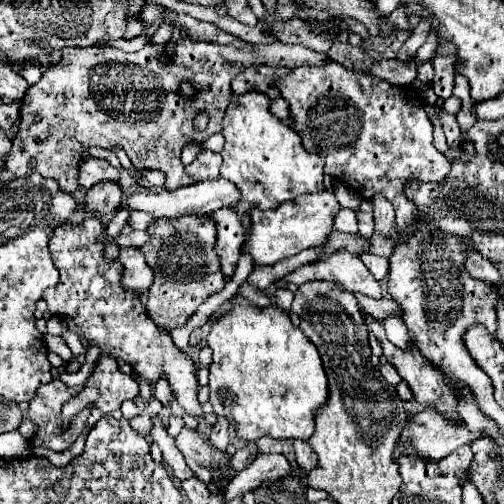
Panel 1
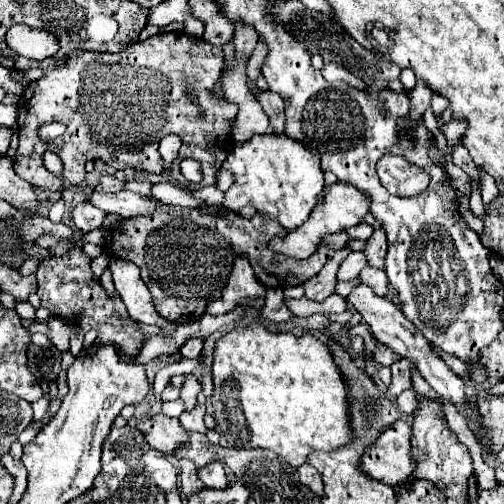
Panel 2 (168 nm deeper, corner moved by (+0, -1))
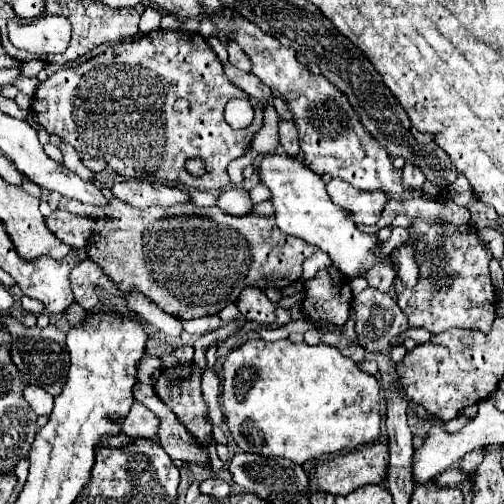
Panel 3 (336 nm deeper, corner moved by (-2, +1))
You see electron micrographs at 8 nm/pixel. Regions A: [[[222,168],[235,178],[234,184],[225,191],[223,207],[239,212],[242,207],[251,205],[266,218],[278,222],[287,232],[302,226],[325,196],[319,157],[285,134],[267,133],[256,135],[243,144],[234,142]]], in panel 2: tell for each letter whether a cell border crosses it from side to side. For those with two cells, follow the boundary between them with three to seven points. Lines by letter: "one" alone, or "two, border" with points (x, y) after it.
A: one

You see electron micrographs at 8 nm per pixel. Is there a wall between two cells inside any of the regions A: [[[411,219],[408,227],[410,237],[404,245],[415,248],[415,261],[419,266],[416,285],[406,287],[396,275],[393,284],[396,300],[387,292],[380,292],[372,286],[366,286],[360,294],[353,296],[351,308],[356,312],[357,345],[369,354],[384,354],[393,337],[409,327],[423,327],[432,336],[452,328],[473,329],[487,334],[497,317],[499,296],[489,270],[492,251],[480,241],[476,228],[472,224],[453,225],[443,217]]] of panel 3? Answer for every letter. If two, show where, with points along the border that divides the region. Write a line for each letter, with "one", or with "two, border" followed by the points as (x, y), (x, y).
A: two, border (396, 300), (403, 313), (409, 326)

